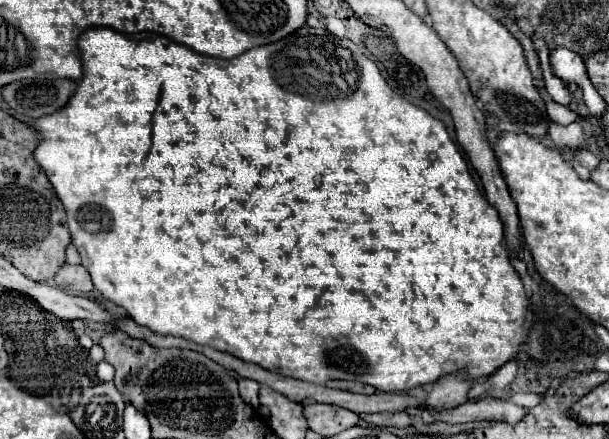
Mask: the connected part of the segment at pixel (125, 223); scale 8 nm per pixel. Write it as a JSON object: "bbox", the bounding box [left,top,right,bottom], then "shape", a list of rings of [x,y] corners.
{"bbox":[25,27,545,392],"shape":[[[91,27],[83,35],[79,35],[77,47],[79,47],[79,53],[81,53],[83,77],[81,77],[75,93],[71,95],[71,101],[67,101],[67,105],[59,113],[53,113],[51,117],[39,117],[35,121],[29,119],[25,123],[39,135],[37,147],[33,151],[33,157],[43,167],[47,179],[51,181],[57,197],[61,199],[61,203],[65,207],[67,225],[69,225],[69,233],[71,233],[71,243],[79,251],[81,263],[89,271],[95,289],[107,301],[113,301],[115,305],[123,307],[127,311],[127,315],[137,325],[143,325],[143,327],[151,329],[153,333],[163,333],[163,335],[171,335],[171,337],[183,337],[187,341],[213,347],[217,351],[235,355],[237,359],[243,359],[247,363],[261,365],[267,371],[279,373],[279,375],[285,375],[285,377],[295,377],[295,379],[301,379],[301,381],[307,381],[307,383],[325,385],[331,379],[349,379],[349,381],[360,381],[364,384],[373,385],[377,390],[383,392],[405,392],[419,387],[419,385],[435,383],[439,377],[449,375],[449,373],[453,373],[457,369],[467,369],[471,379],[487,377],[487,375],[495,373],[511,357],[515,357],[521,351],[523,343],[527,343],[525,351],[531,357],[535,357],[535,359],[543,359],[545,357],[545,351],[543,351],[543,345],[541,345],[543,327],[535,327],[533,331],[525,331],[529,299],[525,295],[525,289],[523,289],[523,283],[521,283],[519,275],[515,273],[515,269],[509,263],[509,253],[503,247],[503,225],[501,225],[501,219],[499,219],[497,211],[487,203],[487,199],[483,197],[483,193],[475,185],[473,177],[469,175],[467,163],[463,161],[463,157],[461,157],[459,149],[455,147],[455,143],[449,139],[449,133],[447,133],[443,121],[431,117],[425,109],[421,109],[421,107],[409,103],[407,99],[403,99],[401,95],[397,95],[387,85],[387,81],[383,79],[383,75],[377,69],[377,65],[371,59],[367,59],[353,41],[339,39],[339,37],[331,35],[323,27],[315,27],[315,29],[313,27],[301,27],[295,33],[291,33],[289,37],[277,41],[277,43],[253,47],[253,49],[249,49],[249,51],[233,57],[233,59],[221,59],[221,57],[209,57],[209,55],[195,53],[193,49],[189,49],[189,47],[185,47],[181,43],[175,43],[169,37],[163,37],[163,35],[155,35],[155,41],[153,39],[147,41],[147,39],[141,39],[139,35],[125,35],[125,33],[119,33],[119,31],[111,29],[111,27]]]}

